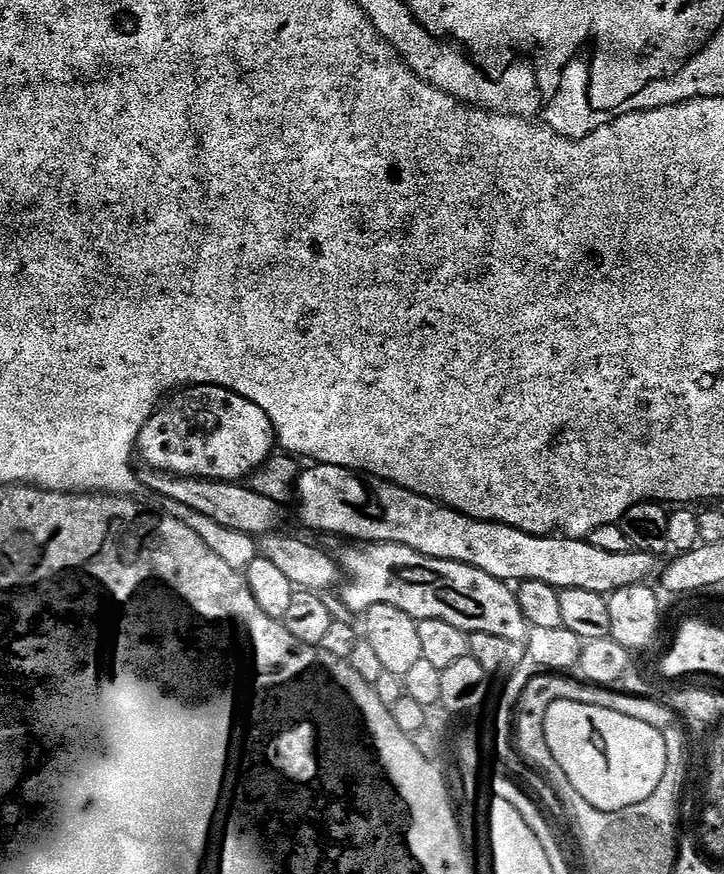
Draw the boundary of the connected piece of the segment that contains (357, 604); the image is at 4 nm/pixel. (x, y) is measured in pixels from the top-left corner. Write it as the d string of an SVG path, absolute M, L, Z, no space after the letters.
M337 544L322 556L322 566L330 572L326 600L341 617L349 621L359 621L374 606L390 606L398 614L406 614L412 623L437 624L458 630L465 638L470 636L497 636L511 641L523 641L526 636L526 621L520 611L517 597L507 583L496 580L476 568L468 568L453 560L443 560L437 556L422 556L413 548L401 544Z

